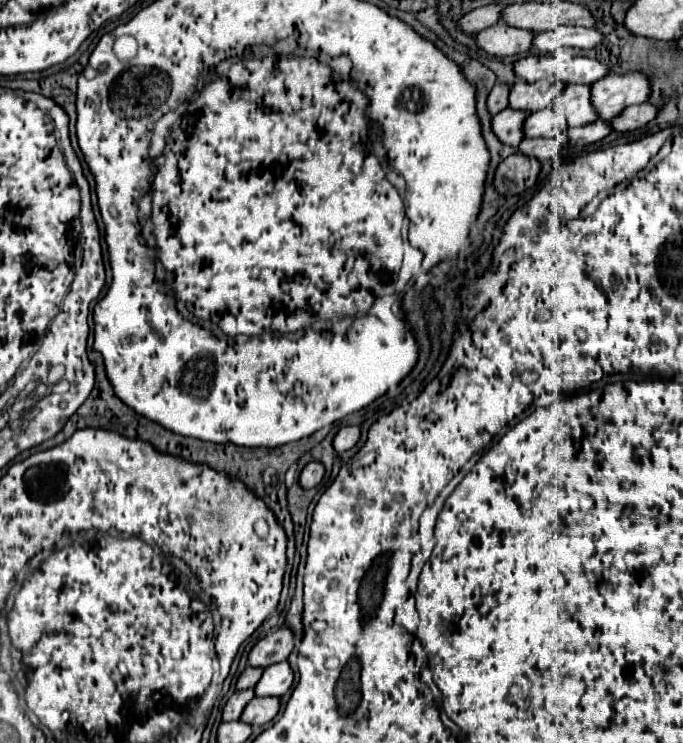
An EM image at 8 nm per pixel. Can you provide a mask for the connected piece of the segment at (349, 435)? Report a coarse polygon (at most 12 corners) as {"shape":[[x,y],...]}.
{"shape":[[343,427],[333,441],[337,453],[349,451],[361,437],[359,427]]}

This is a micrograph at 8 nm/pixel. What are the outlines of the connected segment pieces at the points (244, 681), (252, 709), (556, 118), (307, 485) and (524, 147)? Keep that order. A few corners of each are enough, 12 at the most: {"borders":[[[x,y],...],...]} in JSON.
{"borders":[[[247,667],[237,689],[253,689],[263,675],[263,667]],[[255,697],[241,721],[265,725],[279,713],[277,697]],[[553,107],[531,113],[525,137],[553,137],[567,129]],[[313,461],[303,469],[303,489],[319,485],[325,477],[323,463]],[[523,139],[519,151],[541,161],[559,153],[561,139]]]}

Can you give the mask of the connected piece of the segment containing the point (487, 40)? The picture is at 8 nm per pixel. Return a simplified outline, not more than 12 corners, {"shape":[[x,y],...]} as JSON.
{"shape":[[507,23],[477,33],[497,57],[531,51],[533,31]]}

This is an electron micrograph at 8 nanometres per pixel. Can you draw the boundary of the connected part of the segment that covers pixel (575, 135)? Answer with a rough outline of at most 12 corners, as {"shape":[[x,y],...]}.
{"shape":[[611,121],[567,129],[573,143],[589,143],[605,139],[613,131]]}

